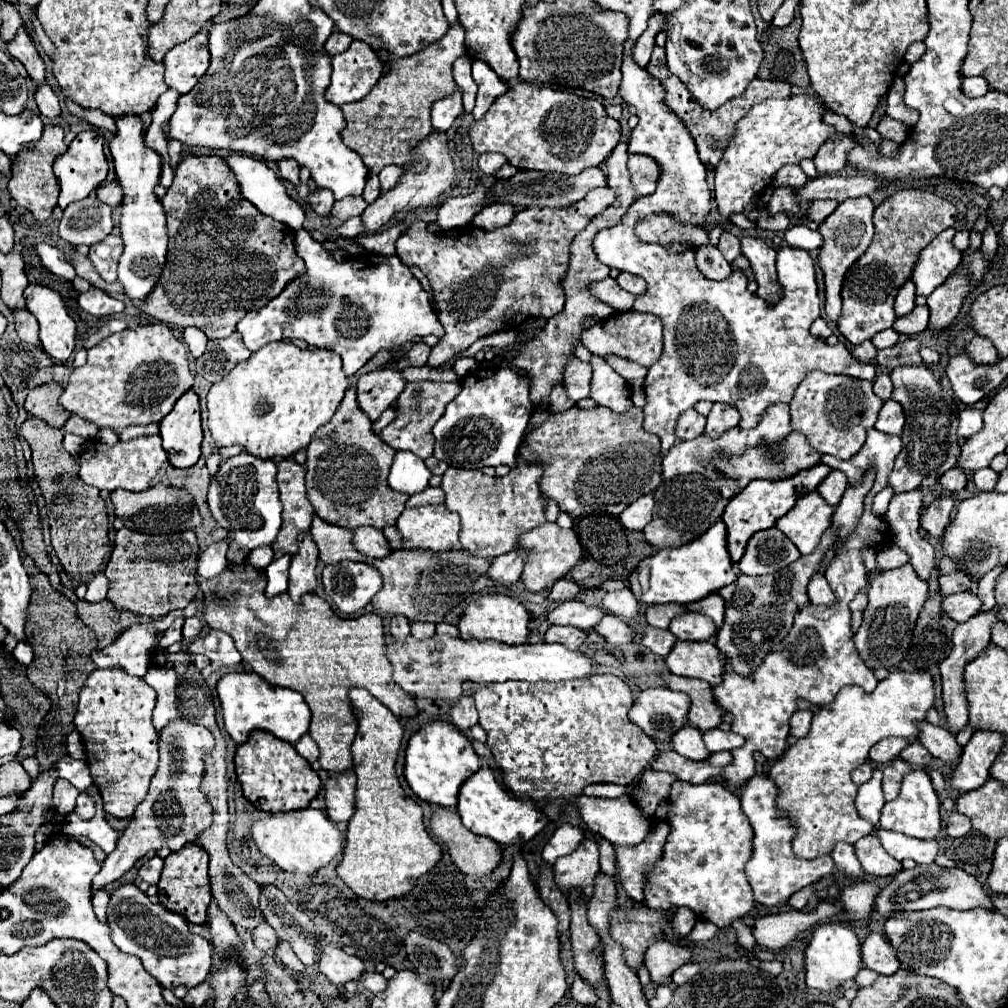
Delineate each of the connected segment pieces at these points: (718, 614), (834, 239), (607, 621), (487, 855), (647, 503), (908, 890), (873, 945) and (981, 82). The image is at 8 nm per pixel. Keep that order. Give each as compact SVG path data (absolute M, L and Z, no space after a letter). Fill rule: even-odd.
M713 593L713 595L709 595L709 597L705 597L705 599L697 601L697 603L693 603L693 605L689 605L687 609L711 617L717 627L723 625L723 611L725 611L725 605L723 605L723 597L717 595L717 593Z
M857 197L857 199L847 199L839 203L839 207L833 211L831 217L827 217L825 223L819 225L819 233L823 235L825 243L819 249L819 265L825 273L825 313L827 317L837 323L841 315L841 285L847 269L867 251L871 239L873 239L873 211L875 205L871 197Z
M605 615L603 621L595 627L595 631L599 635L603 635L609 643L613 645L623 645L623 643L631 643L633 637L635 637L635 631L625 623L621 621L619 617L615 615Z
M437 807L437 811L431 817L431 831L439 839L443 839L443 843L449 849L449 855L451 855L453 863L461 869L461 873L475 875L475 877L489 877L501 861L501 845L497 845L495 841L489 841L487 837L477 837L475 833L469 833L469 829L465 829L461 825L461 817L455 809Z
M643 495L639 497L635 503L631 503L621 515L621 523L631 529L631 531L643 531L643 527L651 521L651 515L653 515L653 495Z
M917 865L911 871L901 871L893 877L889 885L881 889L881 893L875 899L875 911L883 917L889 917L897 911L919 911L919 909L933 909L933 907L949 907L949 909L975 909L975 907L987 907L993 909L987 893L979 885L979 881L965 873L963 869L943 869L939 865Z
M871 933L861 945L865 967L877 971L879 975L893 975L901 963L897 961L897 951L889 945L889 939L883 933Z
M965 77L963 79L963 93L967 97L981 97L989 91L989 83L983 77Z

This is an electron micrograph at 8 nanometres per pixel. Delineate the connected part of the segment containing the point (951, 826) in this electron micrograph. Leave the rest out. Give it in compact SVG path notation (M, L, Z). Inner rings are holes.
M951 811L947 817L947 835L949 837L965 837L971 829L971 821L959 811Z

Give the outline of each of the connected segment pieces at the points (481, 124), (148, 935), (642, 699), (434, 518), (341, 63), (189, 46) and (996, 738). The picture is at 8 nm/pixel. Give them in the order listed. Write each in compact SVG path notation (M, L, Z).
M513 83L503 95L495 99L495 103L489 107L483 119L473 121L469 127L469 139L473 145L473 151L477 155L481 153L501 153L505 155L507 163L511 163L517 169L535 169L535 171L557 171L557 173L567 173L567 175L577 175L587 167L601 165L615 145L621 139L621 125L619 121L611 119L605 113L603 103L597 99L589 97L579 97L567 91L557 91L533 83Z
M121 885L113 895L107 909L107 925L113 931L113 943L127 955L141 959L143 967L151 977L159 981L165 989L175 989L179 985L191 989L203 983L213 965L211 943L191 933L189 923L183 915L165 909L163 905L153 905L149 897L135 885Z
M669 687L645 689L635 699L629 719L655 741L671 741L677 729L685 727L691 699Z
M425 505L425 507L415 507L415 509L405 509L401 517L397 519L397 531L403 537L403 549L415 551L415 549L425 549L425 551L453 551L461 549L459 543L459 517L457 513L451 513L445 505Z
M353 41L351 47L333 57L331 85L325 93L333 105L345 105L361 101L379 81L385 71L385 63L363 41Z
M197 33L185 43L173 47L165 59L165 83L179 93L189 93L209 67L207 33Z
M975 731L971 741L963 747L961 761L951 777L951 787L959 793L967 793L971 789L981 787L987 781L989 767L993 765L1001 747L1003 735L999 731Z

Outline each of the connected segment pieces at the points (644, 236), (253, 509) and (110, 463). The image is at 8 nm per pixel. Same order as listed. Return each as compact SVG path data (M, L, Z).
M657 213L641 219L637 223L637 237L647 243L673 243L673 241L691 241L693 245L707 245L709 237L707 231L701 227L693 225L683 225L679 223L673 215L667 213Z
M243 453L243 455L237 455L237 457L231 457L231 459L223 461L217 475L213 477L213 481L209 485L207 503L209 503L213 519L223 529L229 531L229 537L233 541L233 543L229 543L229 551L227 551L227 561L229 563L242 563L248 553L255 547L271 545L275 541L277 531L281 527L281 501L279 501L275 473L277 473L277 467L271 459L259 459L259 457L251 457L249 453Z
M141 435L135 437L133 443L115 443L115 445L95 445L93 449L87 449L79 457L79 477L91 487L97 487L99 491L115 491L115 489L127 489L127 491L145 491L151 487L151 479L157 475L161 467L167 465L167 453L161 447L159 435Z

